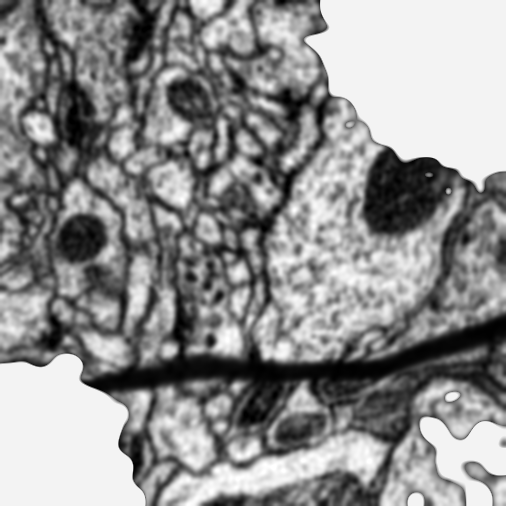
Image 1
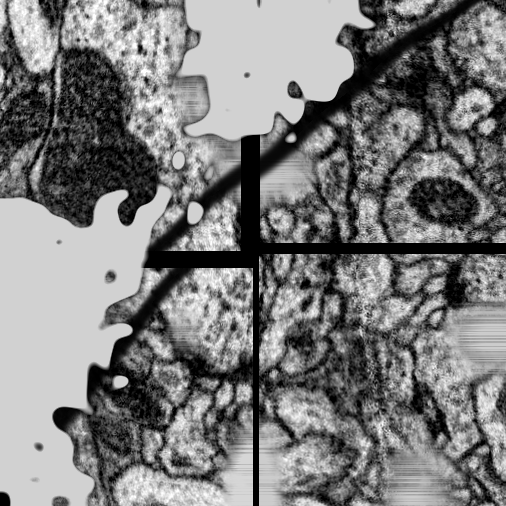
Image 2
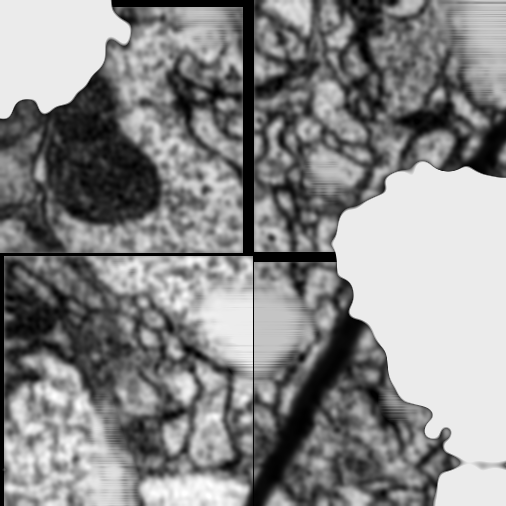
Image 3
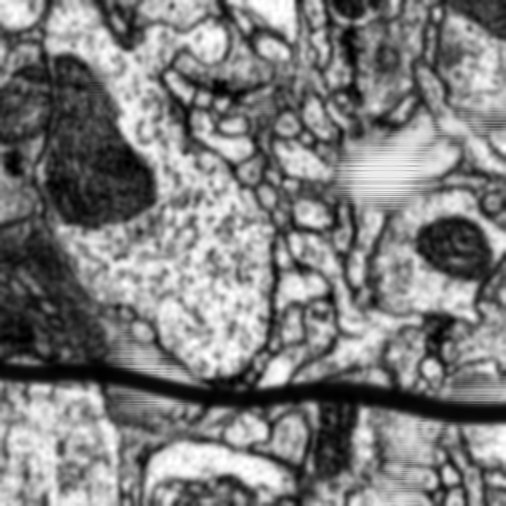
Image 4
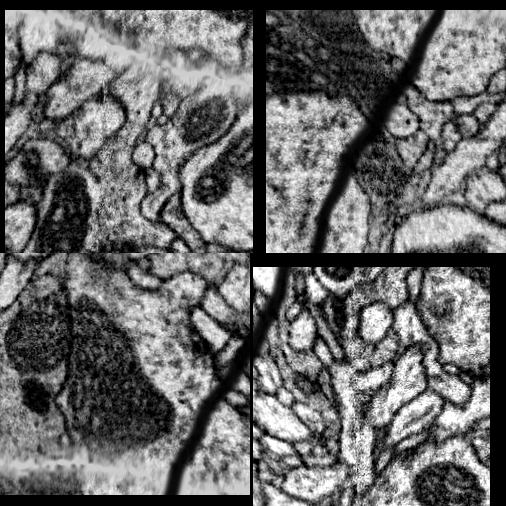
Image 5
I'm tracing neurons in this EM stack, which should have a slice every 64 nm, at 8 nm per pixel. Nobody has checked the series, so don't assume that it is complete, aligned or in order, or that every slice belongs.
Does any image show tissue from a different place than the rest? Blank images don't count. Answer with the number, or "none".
none

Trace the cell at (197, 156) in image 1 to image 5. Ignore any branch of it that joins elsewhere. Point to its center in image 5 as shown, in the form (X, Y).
(268, 374)

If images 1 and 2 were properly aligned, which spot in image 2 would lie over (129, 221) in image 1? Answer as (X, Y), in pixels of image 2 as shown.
(378, 180)

